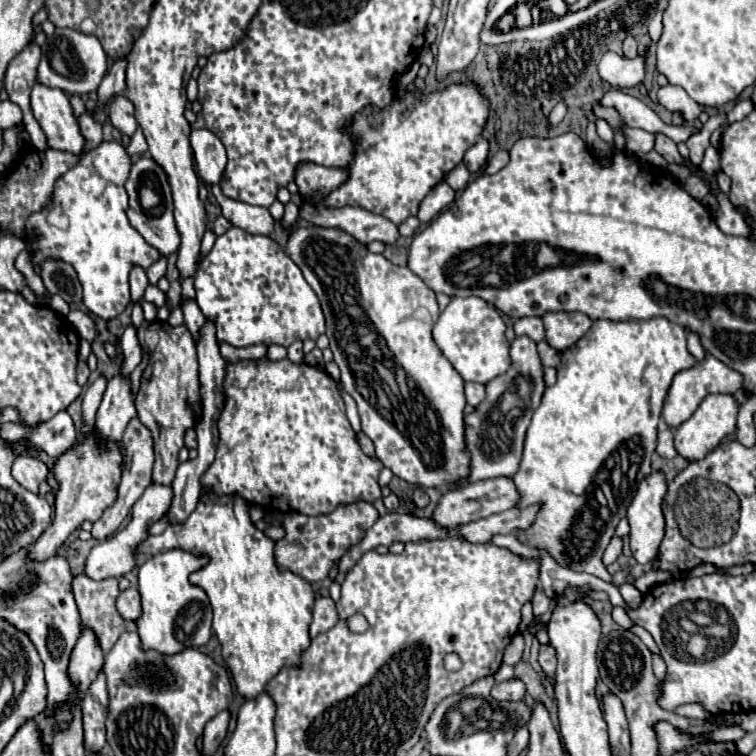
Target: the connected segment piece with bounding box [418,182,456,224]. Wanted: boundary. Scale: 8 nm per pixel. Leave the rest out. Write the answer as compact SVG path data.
M440 182L420 204L420 210L418 210L418 220L428 224L432 222L444 208L448 208L456 198L456 192L446 184L446 182Z

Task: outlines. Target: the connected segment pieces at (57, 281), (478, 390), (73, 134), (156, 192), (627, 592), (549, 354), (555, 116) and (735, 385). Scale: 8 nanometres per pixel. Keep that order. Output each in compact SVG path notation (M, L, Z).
M44 260L44 264L40 264L40 278L50 294L60 294L68 304L78 304L82 300L82 286L70 264L62 260Z
M466 382L464 384L464 396L466 396L466 402L470 406L478 406L482 400L484 400L484 386L482 384L474 384L474 382Z
M36 82L32 88L32 112L52 148L72 154L82 152L84 138L80 134L78 120L72 114L70 102L60 88L48 88Z
M140 156L130 170L130 176L126 180L126 192L130 196L130 206L126 210L130 224L142 234L142 238L154 246L160 254L174 254L176 248L180 246L180 232L174 222L172 214L172 192L170 184L166 178L166 172L150 158L150 156Z
M622 584L620 585L620 593L624 596L628 608L636 608L642 604L642 592L633 586L632 584Z
M546 340L538 342L536 348L538 348L538 356L540 356L542 366L556 366L556 364L560 364L560 352L554 350L552 346L548 346Z
M558 102L558 104L554 106L554 110L550 112L550 116L548 116L550 124L552 124L552 126L560 124L560 122L562 122L562 118L566 116L566 112L568 112L568 106L566 106L566 102Z
M708 354L702 362L698 362L696 366L688 368L688 370L682 370L674 376L672 380L672 386L670 386L670 392L666 396L666 402L664 402L664 410L662 410L662 416L666 418L668 426L680 426L684 420L688 420L692 416L692 412L700 406L700 402L708 396L708 394L734 394L742 388L742 376L740 372L728 368L724 362L716 360L712 354Z

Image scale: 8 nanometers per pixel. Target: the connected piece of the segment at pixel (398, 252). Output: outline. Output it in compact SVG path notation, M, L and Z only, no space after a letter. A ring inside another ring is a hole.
M400 244L386 246L384 256L386 256L392 264L396 264L396 266L406 266L406 262L408 262L408 250L406 250L404 246L400 246Z

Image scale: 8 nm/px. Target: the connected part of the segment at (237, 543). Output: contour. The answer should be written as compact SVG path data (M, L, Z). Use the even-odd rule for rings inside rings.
M202 492L202 498L192 512L192 516L182 526L170 526L166 528L158 538L146 538L138 544L136 552L146 554L158 554L162 550L170 548L182 548L190 550L194 554L206 554L210 562L194 572L190 576L190 582L200 586L212 604L214 610L214 634L220 640L222 646L222 658L234 678L236 690L246 700L256 698L260 692L264 692L266 684L286 666L298 664L302 652L310 644L308 626L312 620L312 606L314 606L314 590L312 586L292 574L292 572L280 572L274 562L274 540L266 538L264 532L254 528L250 514L248 514L248 502L240 498L240 502L230 502L228 496L218 498L216 494Z

